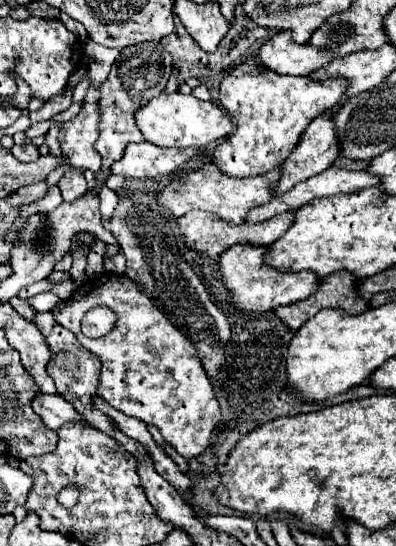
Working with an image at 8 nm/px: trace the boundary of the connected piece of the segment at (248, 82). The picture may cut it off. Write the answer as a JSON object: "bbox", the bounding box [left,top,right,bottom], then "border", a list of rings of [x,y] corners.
{"bbox":[211,60,347,178],"border":[[[253,60],[235,66],[223,78],[219,100],[221,106],[229,112],[231,122],[235,124],[235,132],[229,134],[229,138],[225,138],[211,156],[221,172],[233,178],[253,178],[279,166],[289,156],[293,146],[298,144],[309,120],[333,108],[347,86],[343,78],[311,82],[307,76],[291,76],[291,86],[297,88],[299,96],[295,98],[283,90],[285,84],[289,84],[289,76],[281,76],[269,68],[257,66]]]}

